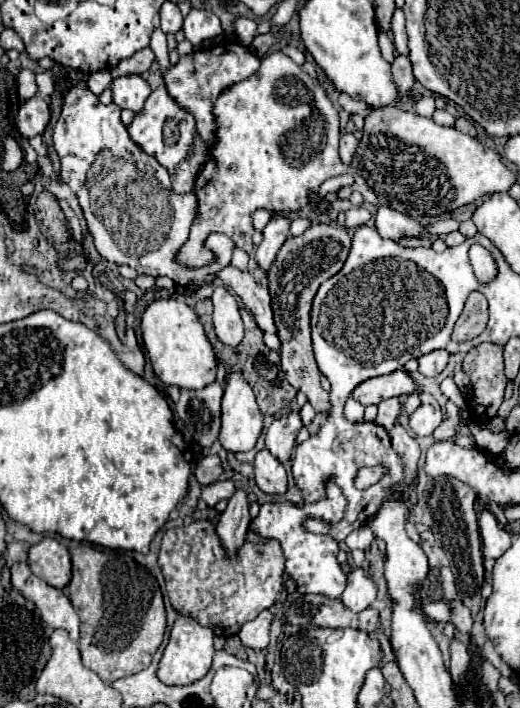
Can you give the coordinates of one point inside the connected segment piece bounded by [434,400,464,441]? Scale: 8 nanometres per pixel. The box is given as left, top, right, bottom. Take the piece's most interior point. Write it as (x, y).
(449, 427)

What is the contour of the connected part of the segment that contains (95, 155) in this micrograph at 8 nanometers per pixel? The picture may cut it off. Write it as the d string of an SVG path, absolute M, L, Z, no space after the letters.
M84 87L68 89L64 95L64 107L62 107L60 119L54 127L52 141L54 141L54 149L60 157L60 177L78 195L80 207L84 211L84 219L86 219L88 229L94 237L94 245L104 259L108 259L116 265L130 265L132 269L136 269L138 273L144 273L144 275L152 275L152 277L166 275L176 285L190 287L190 289L200 289L202 285L210 283L214 279L214 273L230 263L234 243L230 241L230 237L226 237L222 233L210 233L208 239L204 241L204 245L210 247L210 251L216 255L216 261L202 265L198 269L186 269L186 265L176 261L178 247L182 247L186 243L190 223L196 215L196 207L198 207L196 195L194 193L178 195L170 189L168 171L130 139L126 127L120 121L118 105L114 105L114 103L102 105L100 99L90 89L84 89Z

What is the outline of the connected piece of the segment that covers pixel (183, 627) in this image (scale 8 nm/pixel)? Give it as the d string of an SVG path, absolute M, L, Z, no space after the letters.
M180 615L170 629L170 641L158 663L158 679L164 685L190 685L202 679L212 665L212 655L214 655L212 637L214 637L212 629L198 625L192 617Z

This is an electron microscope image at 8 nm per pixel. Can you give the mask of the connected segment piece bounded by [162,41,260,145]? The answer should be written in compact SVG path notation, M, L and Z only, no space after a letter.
M232 41L232 43L216 45L208 51L192 51L190 55L182 55L176 65L170 65L170 69L166 73L162 73L162 81L164 81L170 97L176 99L176 103L182 105L182 109L186 109L188 113L194 115L198 135L208 145L212 145L214 133L216 133L212 103L226 87L254 75L258 71L258 67L260 67L260 59L248 47Z

